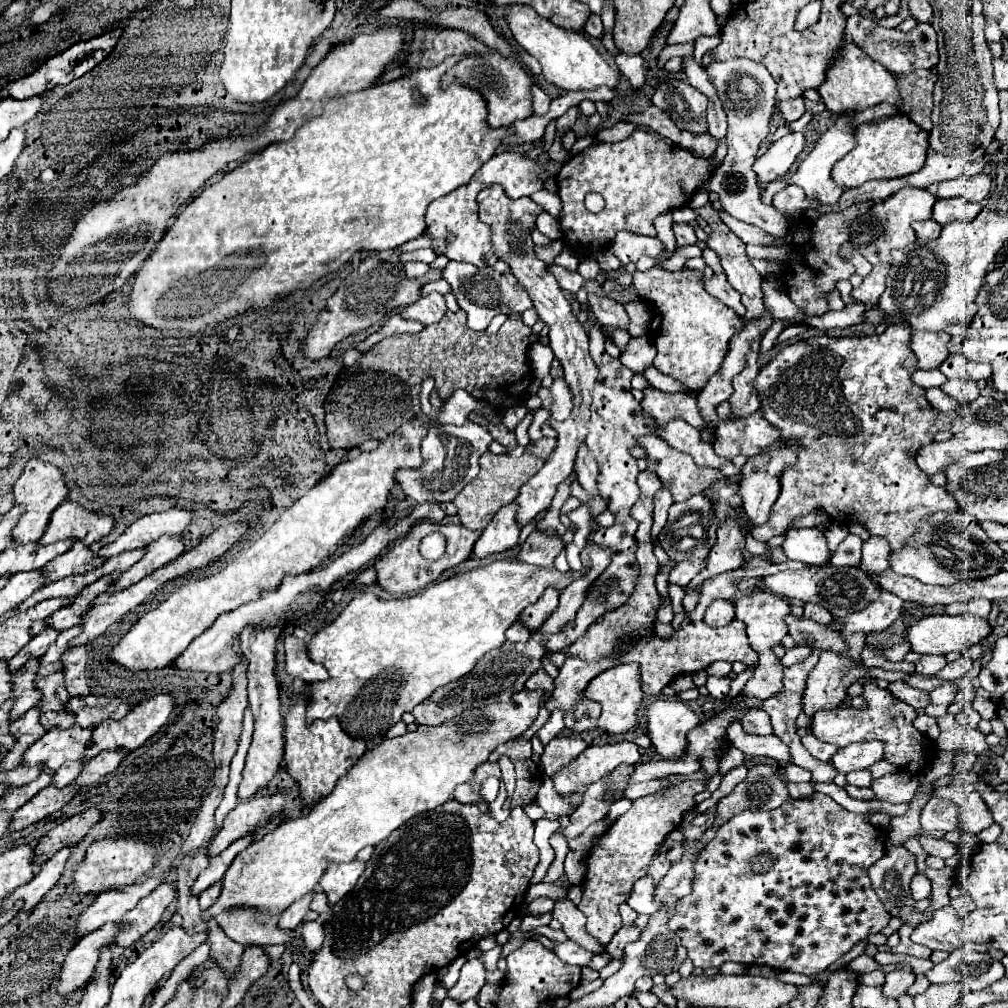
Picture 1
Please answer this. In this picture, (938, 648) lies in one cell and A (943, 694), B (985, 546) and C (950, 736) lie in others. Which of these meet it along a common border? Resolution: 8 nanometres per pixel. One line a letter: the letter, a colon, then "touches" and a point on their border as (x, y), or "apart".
A: apart
B: apart
C: apart

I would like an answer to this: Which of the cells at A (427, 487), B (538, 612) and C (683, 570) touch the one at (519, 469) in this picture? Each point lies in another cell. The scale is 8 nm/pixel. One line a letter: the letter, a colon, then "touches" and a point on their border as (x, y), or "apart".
A: touches (474, 477)
B: apart
C: apart

